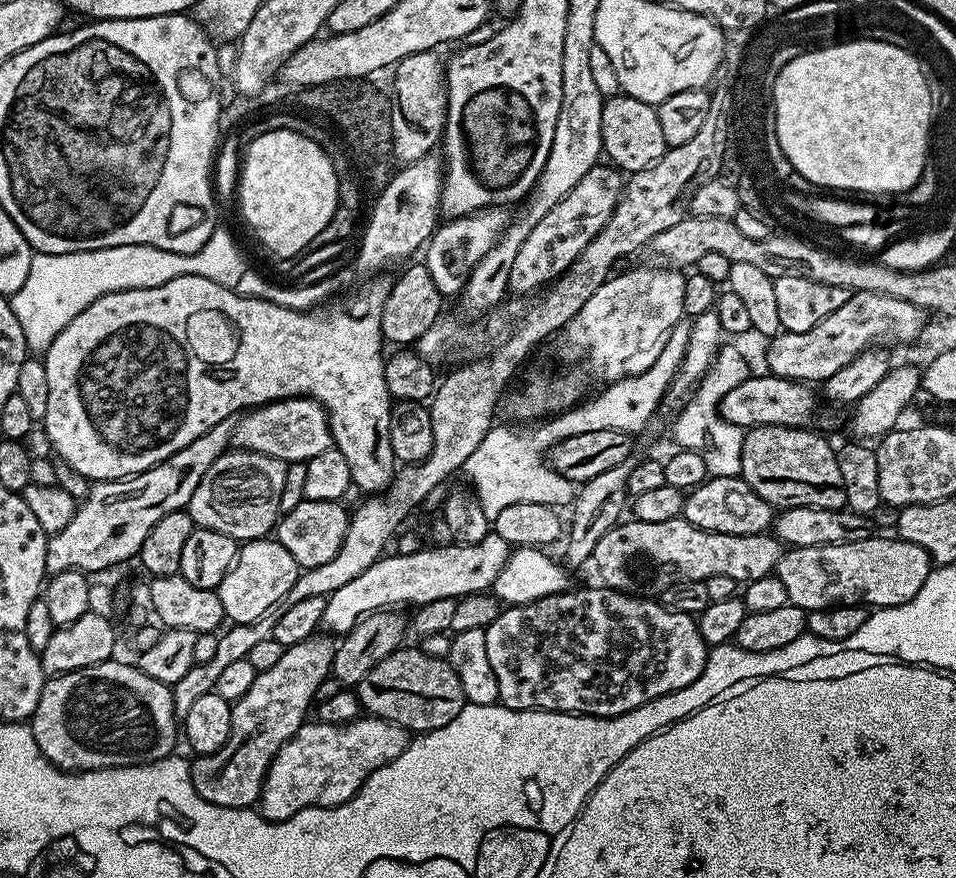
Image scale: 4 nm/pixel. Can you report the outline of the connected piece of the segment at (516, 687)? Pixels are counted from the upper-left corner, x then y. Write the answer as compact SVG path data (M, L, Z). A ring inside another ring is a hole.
M574 588L546 598L538 598L529 604L505 607L498 614L498 618L494 618L494 622L490 622L490 626L484 629L486 654L490 658L494 678L498 678L499 703L505 708L515 712L571 712L578 716L621 716L646 702L690 686L690 682L694 682L702 674L708 661L710 646L702 638L699 623L693 617L665 608L655 599L630 596L627 592L616 592L613 588Z

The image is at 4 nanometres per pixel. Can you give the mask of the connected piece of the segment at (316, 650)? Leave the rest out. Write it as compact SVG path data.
M317 634L297 644L287 645L282 658L278 658L275 666L270 666L270 670L265 672L256 673L254 686L250 686L250 690L246 690L246 694L242 694L242 698L232 704L230 738L226 738L224 745L216 752L208 756L196 756L191 761L194 790L198 790L198 794L206 798L206 802L231 808L252 808L259 801L264 779L270 770L270 762L274 762L278 750L282 750L285 742L306 723L307 716L304 715L307 712L309 715L313 707L316 689L330 676L335 653L336 644L333 637L328 634Z

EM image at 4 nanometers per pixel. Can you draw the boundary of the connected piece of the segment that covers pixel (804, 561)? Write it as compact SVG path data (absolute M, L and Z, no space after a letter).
M870 534L865 540L849 544L788 548L781 555L774 575L780 579L782 586L786 586L789 604L796 604L810 613L819 608L834 608L838 604L858 604L873 609L905 604L918 594L918 590L922 590L933 567L932 556L922 550L922 546L914 546L914 542L906 542L892 534Z

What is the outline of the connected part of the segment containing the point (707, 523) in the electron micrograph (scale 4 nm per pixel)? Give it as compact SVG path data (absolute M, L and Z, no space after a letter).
M713 476L691 489L684 497L683 519L707 532L722 534L758 534L774 524L774 509L740 476Z

